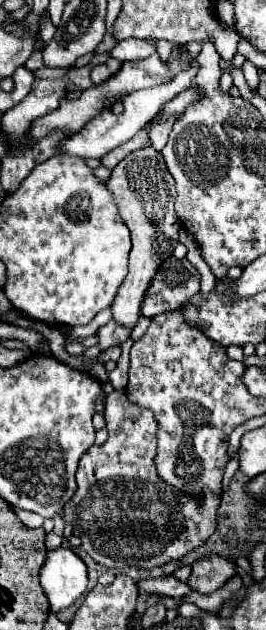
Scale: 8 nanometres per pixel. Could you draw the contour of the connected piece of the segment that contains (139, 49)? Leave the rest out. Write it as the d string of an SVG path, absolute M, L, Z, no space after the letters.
M128 38L128 40L118 42L118 46L114 50L110 50L112 58L122 60L122 62L130 62L134 58L148 58L154 52L156 52L156 44L152 38L148 38L148 40Z

